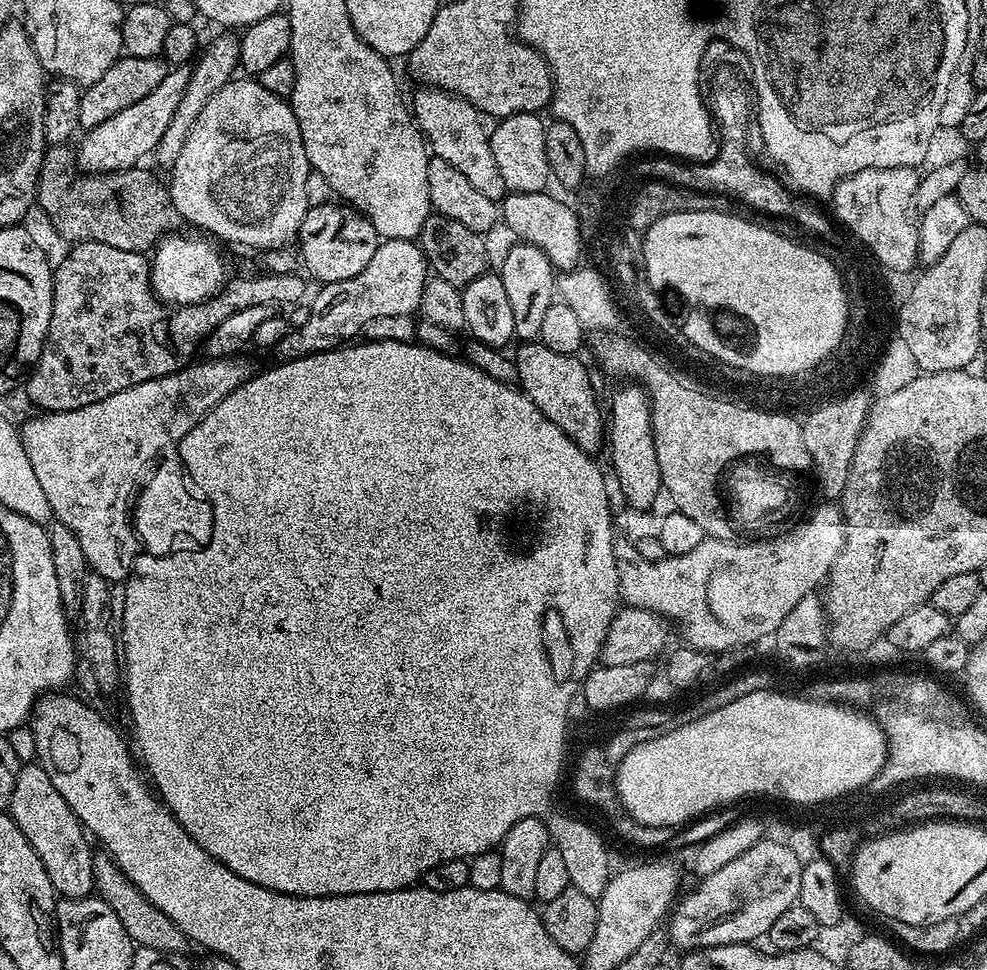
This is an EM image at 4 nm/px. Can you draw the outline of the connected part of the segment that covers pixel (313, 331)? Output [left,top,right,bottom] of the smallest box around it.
[275,239,430,361]

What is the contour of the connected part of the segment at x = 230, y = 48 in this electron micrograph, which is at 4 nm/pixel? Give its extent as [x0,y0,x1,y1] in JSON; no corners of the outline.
[154,34,240,170]

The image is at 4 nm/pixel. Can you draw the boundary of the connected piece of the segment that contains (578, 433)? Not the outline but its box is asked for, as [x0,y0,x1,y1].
[514,342,606,454]

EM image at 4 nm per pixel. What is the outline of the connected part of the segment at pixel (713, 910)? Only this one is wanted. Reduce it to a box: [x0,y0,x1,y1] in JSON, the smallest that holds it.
[666,838,800,954]

